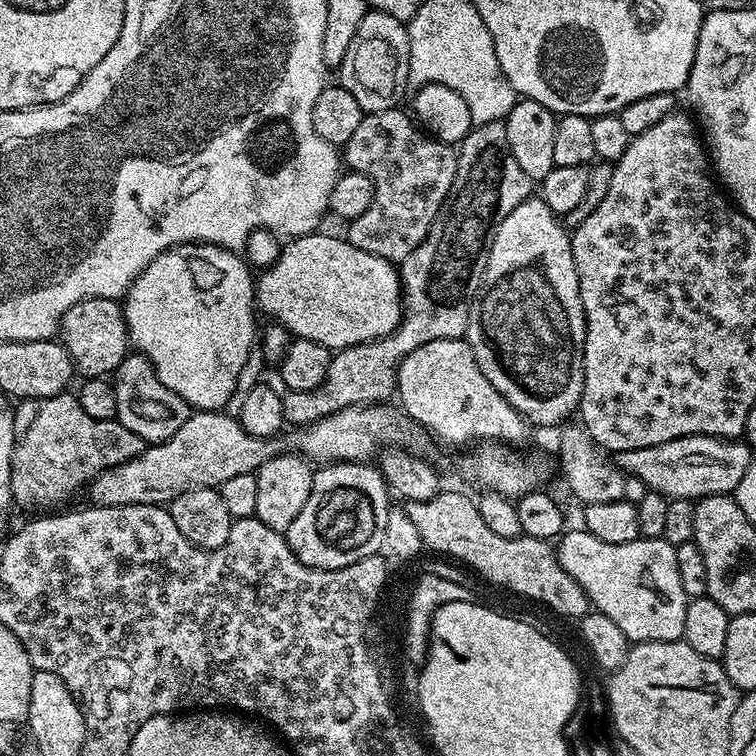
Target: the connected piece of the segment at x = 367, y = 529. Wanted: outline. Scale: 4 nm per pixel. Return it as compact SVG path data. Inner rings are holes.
M355 460L325 463L313 471L310 498L306 498L306 506L298 510L298 518L290 522L286 533L290 550L294 550L298 562L322 570L338 570L367 556L375 556L384 548L389 507L390 493L379 467Z

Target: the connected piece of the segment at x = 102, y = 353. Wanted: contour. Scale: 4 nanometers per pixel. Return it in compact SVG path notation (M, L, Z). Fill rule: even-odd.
M86 298L70 310L60 323L58 339L70 354L72 363L81 377L91 378L94 376L107 377L115 373L116 367L129 355L130 341L128 339L128 327L124 321L123 307L116 300L106 298Z

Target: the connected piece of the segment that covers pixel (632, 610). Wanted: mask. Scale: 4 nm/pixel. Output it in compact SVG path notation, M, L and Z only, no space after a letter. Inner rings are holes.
M568 530L559 537L555 549L562 570L582 586L589 605L610 618L630 642L645 644L679 640L686 626L686 606L690 597L682 590L676 549L666 541L664 538L641 538L614 546L601 542L589 532Z

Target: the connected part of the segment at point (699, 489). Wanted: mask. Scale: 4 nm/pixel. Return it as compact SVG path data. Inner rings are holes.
M683 436L658 446L615 453L614 463L621 472L642 478L649 490L661 492L669 501L695 502L704 496L735 493L738 482L742 482L742 474L746 474L746 466L750 466L753 458L753 449L740 438L721 440L718 436Z

